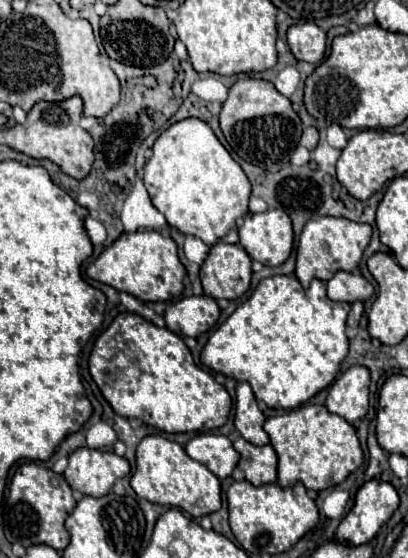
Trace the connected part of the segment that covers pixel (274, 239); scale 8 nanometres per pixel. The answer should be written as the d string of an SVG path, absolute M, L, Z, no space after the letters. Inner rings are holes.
M281 209L247 215L239 227L239 237L251 259L263 265L281 265L293 251L291 219Z

